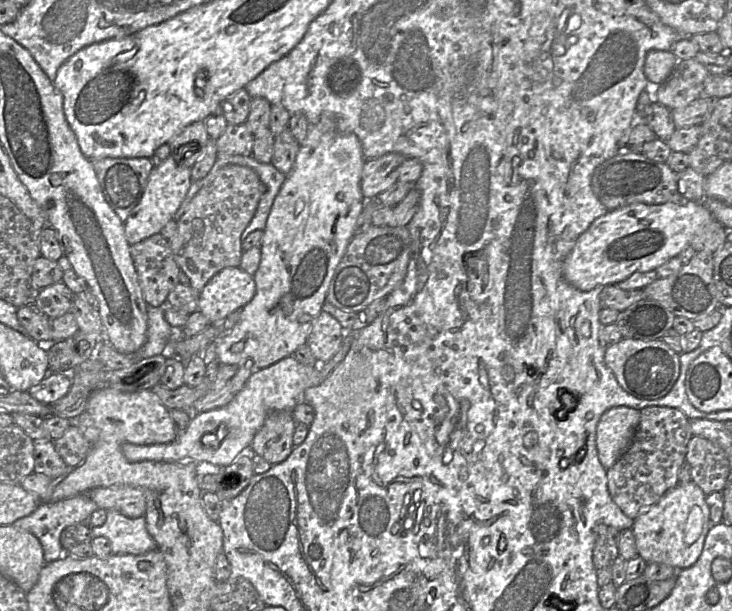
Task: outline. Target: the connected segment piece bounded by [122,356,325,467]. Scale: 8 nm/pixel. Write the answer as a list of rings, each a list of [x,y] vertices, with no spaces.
[[[288,356],[267,368],[254,372],[243,388],[225,406],[190,418],[188,427],[179,431],[172,442],[153,445],[125,443],[122,446],[122,452],[125,458],[132,462],[163,461],[225,467],[242,454],[252,455],[247,451],[270,412],[292,411],[303,402],[304,391],[319,385],[324,379],[318,369],[318,364],[304,365],[293,356]]]

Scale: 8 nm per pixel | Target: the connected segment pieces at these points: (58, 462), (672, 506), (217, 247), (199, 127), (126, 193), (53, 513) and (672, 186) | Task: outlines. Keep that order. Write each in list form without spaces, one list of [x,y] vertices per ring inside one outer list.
[[[46,438],[34,441],[34,472],[58,479],[72,469],[62,460],[53,440]]]
[[[693,481],[676,485],[634,521],[632,531],[638,556],[648,564],[664,563],[676,570],[690,568],[698,561],[712,527],[706,495]]]
[[[229,164],[193,198],[179,219],[177,233],[170,242],[174,259],[193,289],[200,292],[221,270],[239,267],[243,255],[242,234],[252,220],[264,192],[265,186],[254,170]]]
[[[205,121],[194,122],[169,141],[170,155],[179,165],[190,168],[201,157],[209,141]]]
[[[151,158],[91,160],[106,202],[122,222],[141,200],[154,165]]]
[[[79,494],[57,502],[43,502],[33,513],[16,520],[12,525],[36,536],[43,548],[45,563],[50,563],[65,554],[60,543],[61,532],[68,526],[86,522],[97,508],[88,494]]]
[[[621,151],[600,164],[593,173],[591,185],[594,194],[609,211],[634,203],[657,205],[669,202],[680,203],[683,200],[678,190],[677,174],[666,163],[653,161],[644,154],[630,151]]]

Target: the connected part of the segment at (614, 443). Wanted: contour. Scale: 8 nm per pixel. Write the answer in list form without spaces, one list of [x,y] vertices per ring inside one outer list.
[[[616,406],[606,411],[596,429],[596,446],[602,466],[609,470],[627,451],[641,417],[641,411]]]

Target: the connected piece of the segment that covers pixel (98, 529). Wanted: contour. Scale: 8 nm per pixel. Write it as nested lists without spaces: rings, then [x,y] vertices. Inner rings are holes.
[[[111,509],[102,525],[90,528],[90,539],[103,536],[110,541],[111,554],[141,555],[156,548],[144,516],[128,518]]]

